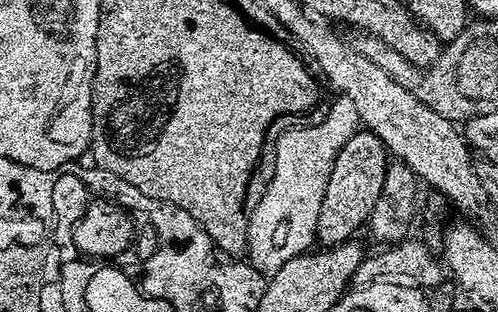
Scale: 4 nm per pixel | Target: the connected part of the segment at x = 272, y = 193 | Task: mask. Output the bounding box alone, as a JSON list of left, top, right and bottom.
[245,96,361,276]

